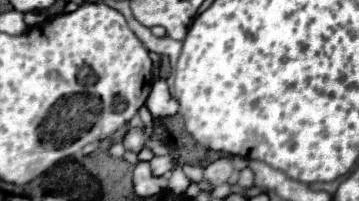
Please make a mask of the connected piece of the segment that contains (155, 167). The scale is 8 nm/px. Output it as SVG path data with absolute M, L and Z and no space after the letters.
M170 155L152 157L150 159L150 167L152 167L152 175L164 175L166 171L172 169L172 159L170 159Z

